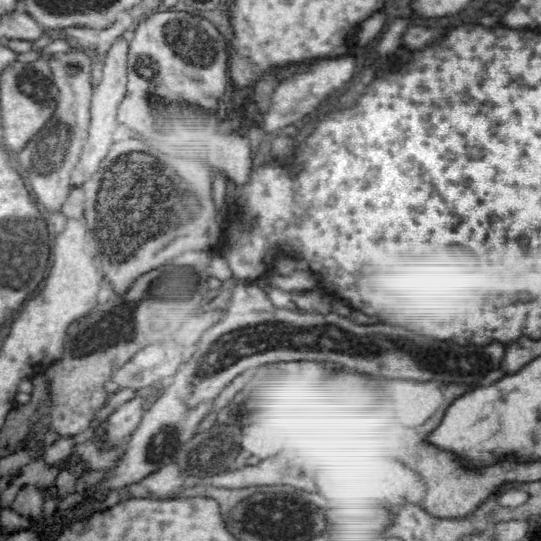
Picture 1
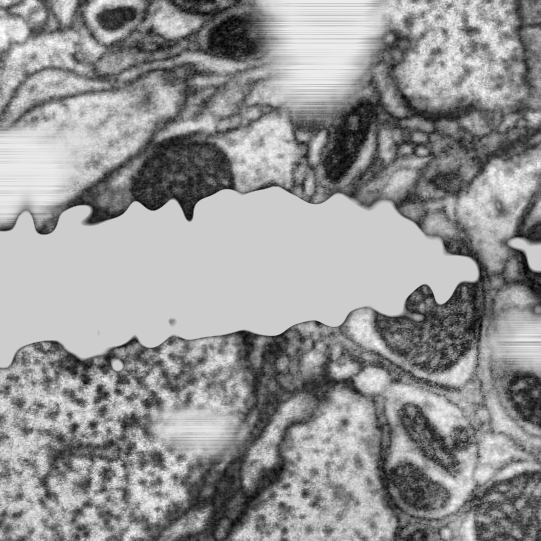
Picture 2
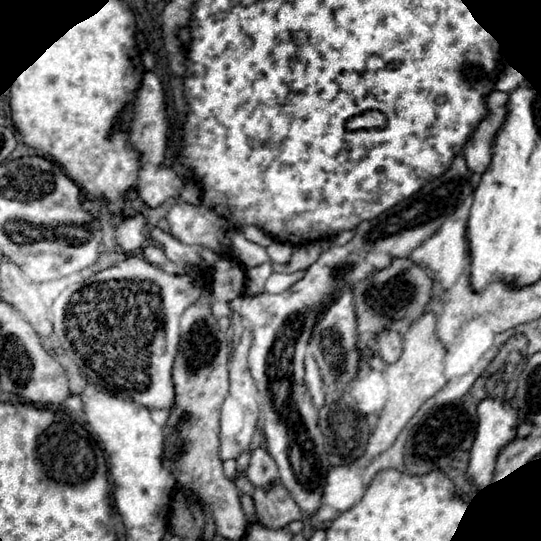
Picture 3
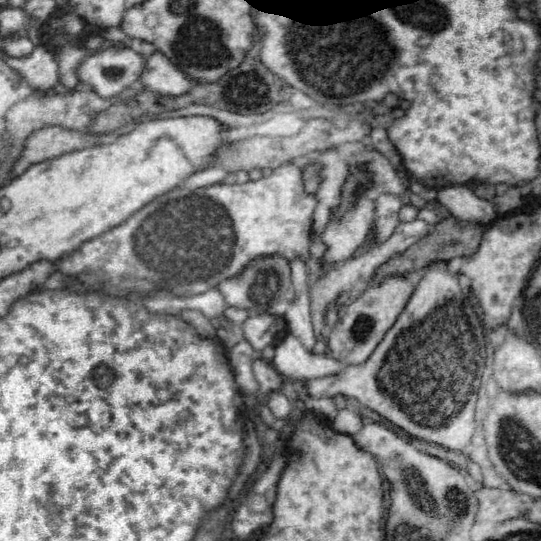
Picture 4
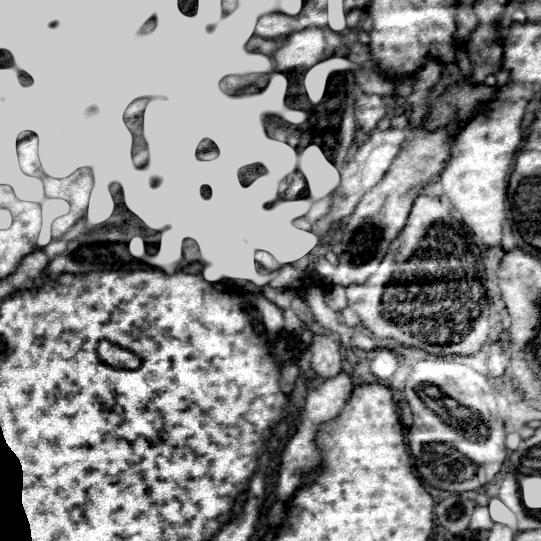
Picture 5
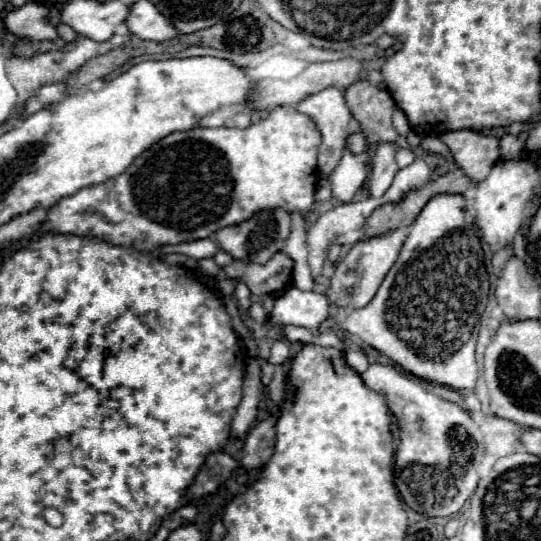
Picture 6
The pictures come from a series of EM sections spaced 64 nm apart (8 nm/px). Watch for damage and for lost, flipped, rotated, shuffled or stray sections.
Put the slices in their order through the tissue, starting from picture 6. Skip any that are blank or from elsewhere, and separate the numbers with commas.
6, 4, 2, 5, 3, 1

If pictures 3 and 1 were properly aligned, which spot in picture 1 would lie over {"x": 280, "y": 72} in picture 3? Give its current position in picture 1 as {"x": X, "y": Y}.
{"x": 440, "y": 158}

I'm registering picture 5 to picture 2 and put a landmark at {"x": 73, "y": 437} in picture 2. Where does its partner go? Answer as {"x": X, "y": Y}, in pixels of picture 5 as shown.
{"x": 103, "y": 467}

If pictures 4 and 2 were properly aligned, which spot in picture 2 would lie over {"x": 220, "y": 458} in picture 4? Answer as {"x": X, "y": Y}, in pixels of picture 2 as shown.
{"x": 223, "y": 401}

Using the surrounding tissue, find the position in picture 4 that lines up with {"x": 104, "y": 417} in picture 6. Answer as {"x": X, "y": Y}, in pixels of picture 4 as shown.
{"x": 101, "y": 471}

